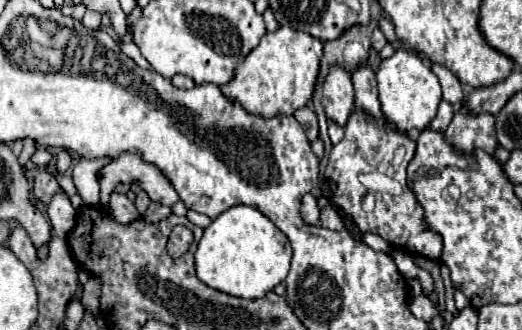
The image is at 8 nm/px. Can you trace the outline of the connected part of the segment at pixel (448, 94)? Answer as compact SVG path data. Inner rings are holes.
M434 63L432 67L432 73L440 79L440 85L442 85L442 99L456 105L456 101L462 101L464 95L462 95L462 89L460 89L460 81L458 77L444 65L438 65Z

